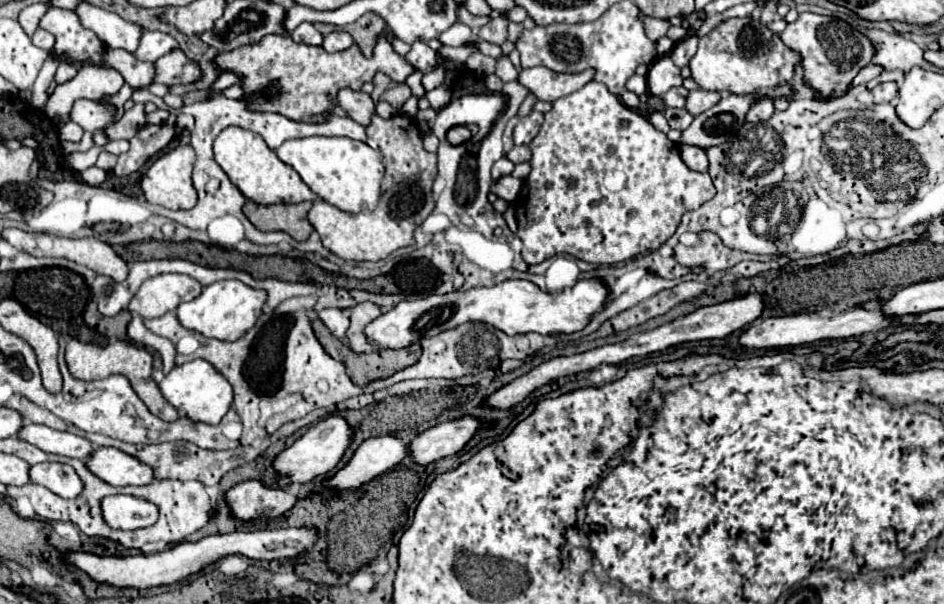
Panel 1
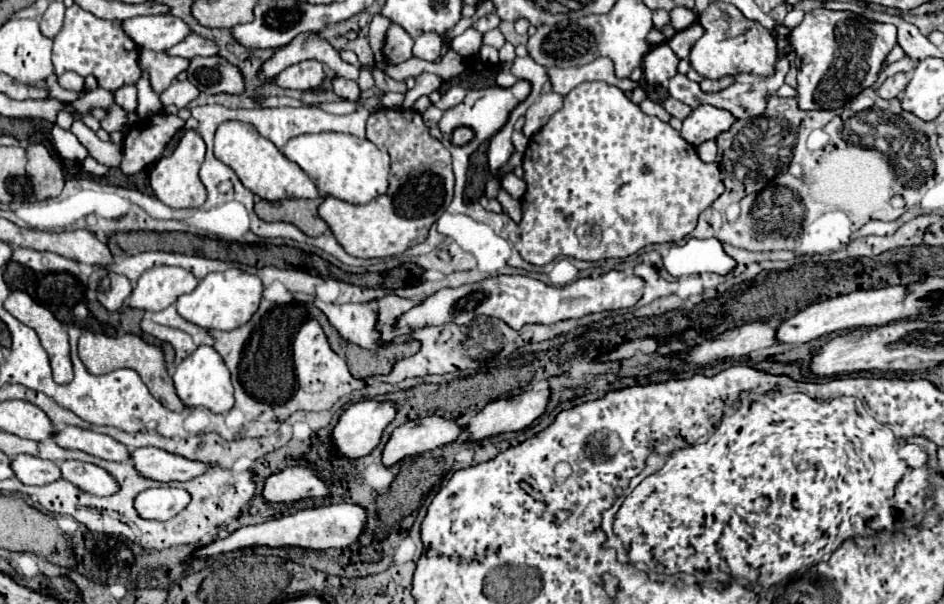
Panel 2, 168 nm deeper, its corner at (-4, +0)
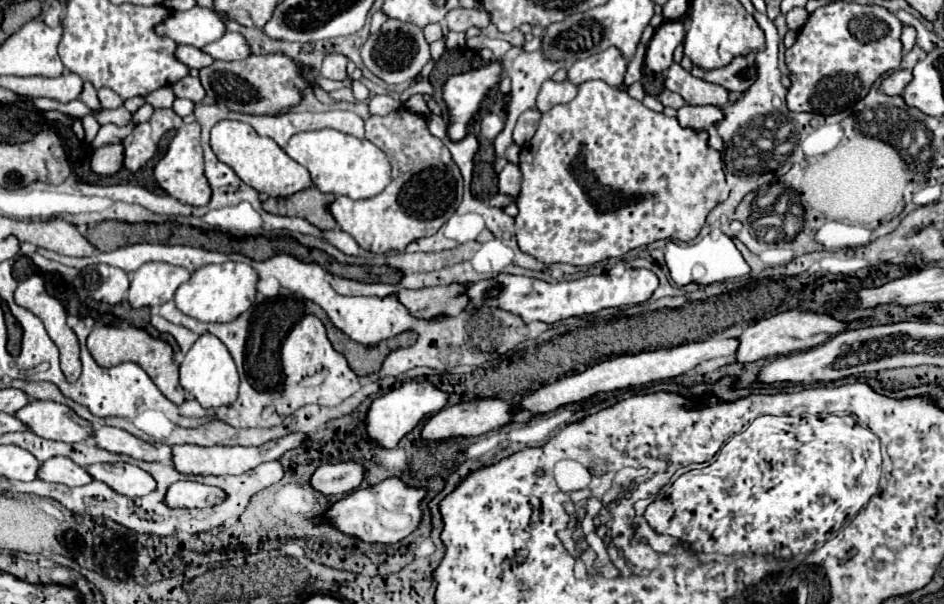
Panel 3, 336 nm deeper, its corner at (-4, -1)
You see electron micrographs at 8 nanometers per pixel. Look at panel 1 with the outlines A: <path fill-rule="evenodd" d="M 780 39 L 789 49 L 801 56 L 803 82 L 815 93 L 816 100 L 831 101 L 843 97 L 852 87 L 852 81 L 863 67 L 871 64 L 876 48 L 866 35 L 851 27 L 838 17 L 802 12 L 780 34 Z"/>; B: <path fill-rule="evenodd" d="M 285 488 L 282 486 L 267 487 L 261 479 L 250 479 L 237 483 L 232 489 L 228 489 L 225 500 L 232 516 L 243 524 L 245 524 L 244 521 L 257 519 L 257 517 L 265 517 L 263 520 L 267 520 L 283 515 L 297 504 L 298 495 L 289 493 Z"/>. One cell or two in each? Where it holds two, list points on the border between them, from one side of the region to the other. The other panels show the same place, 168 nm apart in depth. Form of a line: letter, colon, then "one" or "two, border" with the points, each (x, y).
A: one
B: one

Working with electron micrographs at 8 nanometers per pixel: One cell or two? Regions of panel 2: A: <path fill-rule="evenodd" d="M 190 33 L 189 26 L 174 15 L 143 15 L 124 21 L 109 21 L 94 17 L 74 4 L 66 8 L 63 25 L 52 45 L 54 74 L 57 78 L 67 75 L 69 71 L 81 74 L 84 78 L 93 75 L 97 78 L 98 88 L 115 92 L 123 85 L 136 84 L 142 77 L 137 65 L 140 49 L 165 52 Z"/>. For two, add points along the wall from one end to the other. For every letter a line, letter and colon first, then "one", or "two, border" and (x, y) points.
A: two, border (120, 21), (121, 30), (140, 48)

